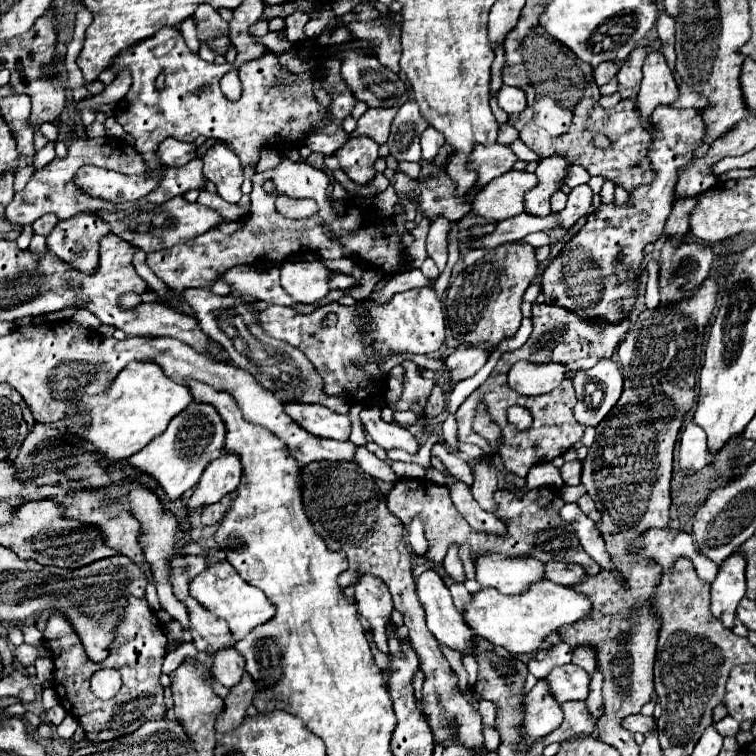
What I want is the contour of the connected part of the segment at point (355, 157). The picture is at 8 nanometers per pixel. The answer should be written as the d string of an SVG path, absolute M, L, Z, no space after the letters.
M357 135L349 137L349 141L335 151L335 157L339 161L339 167L345 171L345 175L357 183L357 185L367 185L375 175L375 161L379 159L379 145L367 137L367 135Z

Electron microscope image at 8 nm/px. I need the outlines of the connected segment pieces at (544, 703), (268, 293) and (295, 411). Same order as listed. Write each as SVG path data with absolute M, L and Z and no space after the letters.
M539 679L539 683L525 695L523 711L525 715L521 723L521 735L527 747L533 747L539 739L547 737L551 731L561 727L563 721L561 705L547 691L543 679Z
M283 263L273 265L267 273L257 273L249 267L233 267L227 271L223 281L227 281L233 287L235 295L247 295L265 303L275 305L297 305L295 299L291 299L279 285L279 267Z
M289 403L285 405L285 411L291 419L295 419L305 431L313 435L337 441L349 439L351 421L347 415L337 415L323 405L307 405L307 403Z

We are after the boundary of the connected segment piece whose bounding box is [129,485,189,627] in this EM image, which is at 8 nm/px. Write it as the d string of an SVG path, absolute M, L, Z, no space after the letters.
M131 485L131 493L129 493L129 503L133 507L133 515L135 519L141 521L143 525L143 535L139 537L139 543L143 547L143 553L147 557L147 561L151 563L151 569L155 571L155 587L159 591L159 599L161 599L161 605L171 613L171 617L175 621L179 621L183 627L189 625L189 613L187 613L187 607L173 595L171 591L171 581L169 581L169 557L175 555L175 547L177 547L177 533L179 533L179 523L175 519L175 515L163 511L163 505L161 501L155 497L153 491L149 489L143 489L141 485Z

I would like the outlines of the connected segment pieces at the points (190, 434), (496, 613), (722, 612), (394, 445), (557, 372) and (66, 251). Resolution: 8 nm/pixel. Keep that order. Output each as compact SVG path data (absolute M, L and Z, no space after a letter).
M191 403L183 413L171 419L163 435L157 435L147 447L143 447L143 451L135 453L129 459L129 465L141 473L151 475L161 485L167 499L175 501L185 491L197 485L205 467L223 453L223 443L225 443L225 425L219 413L211 405Z
M543 579L543 583L531 583L523 595L503 595L493 587L481 587L473 593L473 599L463 609L465 623L483 639L495 647L503 647L513 655L535 653L541 647L545 635L557 631L561 625L575 623L591 611L591 601L571 587L563 587Z
M735 551L719 567L719 573L711 585L711 613L723 621L725 627L733 627L735 609L745 597L745 555Z
M379 405L363 409L361 421L365 425L365 431L371 435L371 439L385 451L389 451L389 449L403 449L407 453L419 451L419 441L415 439L415 435L411 435L407 429L399 427L397 423L385 423L381 419Z
M517 361L509 371L509 387L521 395L549 393L563 381L565 369L559 363L535 365L529 361Z
M79 213L59 221L47 237L47 247L77 271L91 275L99 267L99 239L111 235L111 227L95 213Z

